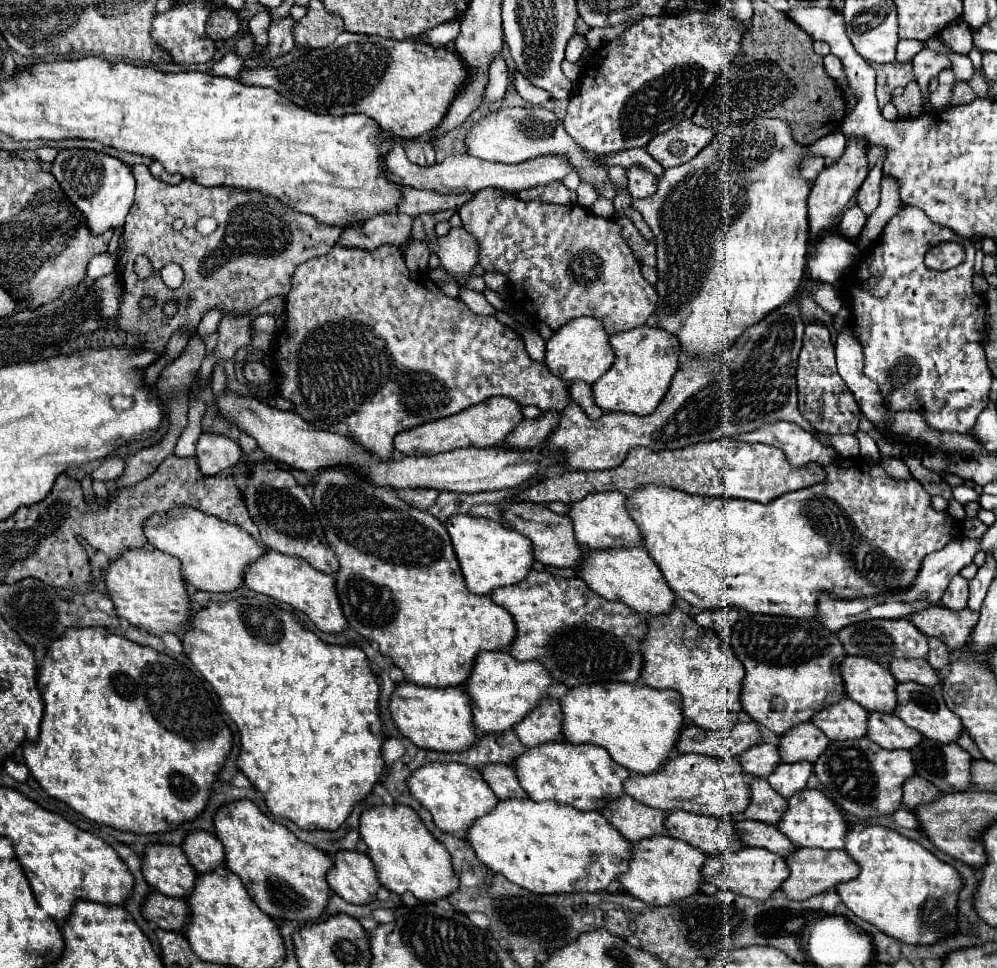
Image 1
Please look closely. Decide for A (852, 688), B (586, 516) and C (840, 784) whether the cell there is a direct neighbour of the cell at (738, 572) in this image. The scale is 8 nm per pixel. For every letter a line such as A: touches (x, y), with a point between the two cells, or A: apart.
A: apart
B: touches (633, 520)
C: apart

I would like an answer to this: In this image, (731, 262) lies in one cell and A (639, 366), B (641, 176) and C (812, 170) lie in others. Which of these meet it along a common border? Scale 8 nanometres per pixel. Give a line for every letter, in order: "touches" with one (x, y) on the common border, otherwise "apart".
A: touches (672, 334)
B: touches (651, 194)
C: touches (800, 166)

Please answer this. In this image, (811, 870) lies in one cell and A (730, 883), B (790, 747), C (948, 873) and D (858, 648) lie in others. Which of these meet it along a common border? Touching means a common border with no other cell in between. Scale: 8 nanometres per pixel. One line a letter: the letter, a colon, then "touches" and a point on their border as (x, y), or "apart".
A: touches (787, 876)
B: apart
C: touches (857, 867)
D: apart

